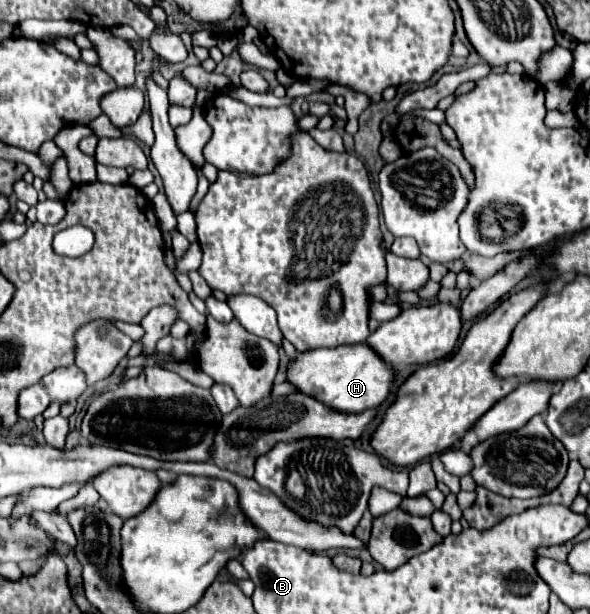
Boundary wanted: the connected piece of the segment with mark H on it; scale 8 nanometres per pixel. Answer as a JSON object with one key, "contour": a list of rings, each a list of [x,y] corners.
{"contour":[[[363,341],[299,355],[297,361],[291,361],[287,367],[287,381],[297,385],[301,393],[313,395],[335,411],[359,413],[371,407],[379,407],[389,397],[391,383],[395,381],[395,369],[383,361],[369,343]]]}

